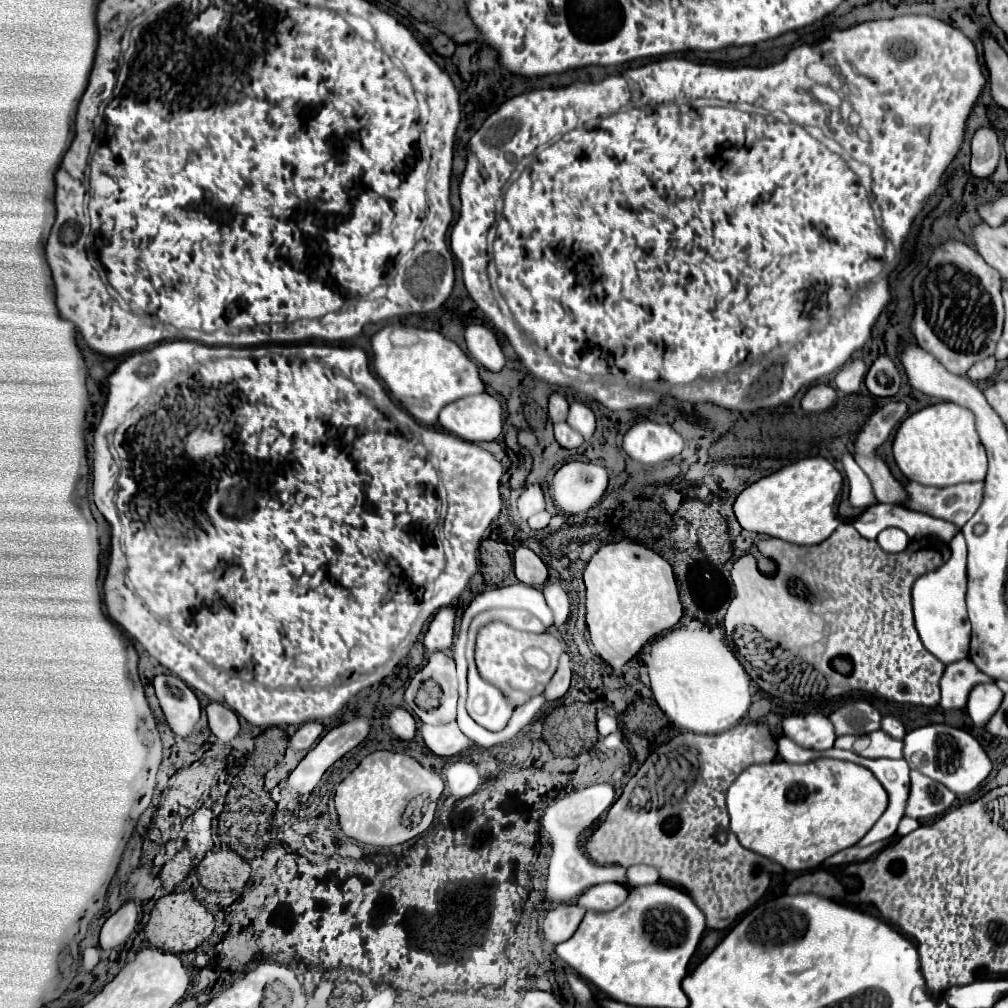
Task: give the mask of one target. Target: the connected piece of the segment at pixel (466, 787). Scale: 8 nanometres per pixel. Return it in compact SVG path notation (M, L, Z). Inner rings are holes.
M469 762L449 764L449 766L445 768L445 776L447 776L449 792L451 792L457 800L471 796L471 794L477 792L479 786L481 786L479 772L477 772L477 768L475 768L473 764L469 764Z

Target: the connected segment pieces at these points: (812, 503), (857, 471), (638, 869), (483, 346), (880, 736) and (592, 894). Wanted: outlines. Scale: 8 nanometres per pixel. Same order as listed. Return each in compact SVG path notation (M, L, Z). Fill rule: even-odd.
M823 456L803 458L747 486L735 498L733 512L743 530L767 534L799 546L819 544L827 540L839 524L835 506L841 486L841 474Z
M841 454L841 462L845 468L845 476L849 482L849 502L853 506L871 506L875 504L875 496L869 484L867 474L857 466L857 462L853 460L853 454Z
M631 866L631 868L627 868L627 878L635 886L653 884L653 882L661 880L659 872L655 868L651 868L651 866Z
M479 324L467 326L465 342L467 342L467 350L469 350L471 358L477 364L485 366L491 372L499 372L505 366L505 354L491 328L479 326Z
M881 730L865 736L865 740L867 746L859 750L859 754L865 758L903 758L903 742Z
M605 883L592 886L583 892L577 900L579 906L585 910L595 910L595 912L611 912L617 906L621 906L628 896L628 890L619 884Z

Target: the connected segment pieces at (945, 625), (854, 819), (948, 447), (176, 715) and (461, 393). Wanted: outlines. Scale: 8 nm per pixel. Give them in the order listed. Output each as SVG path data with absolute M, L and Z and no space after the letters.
M961 531L948 544L950 559L931 572L924 574L913 584L913 610L915 628L923 646L945 666L969 656L971 624L967 618L967 546Z
M819 758L807 764L789 764L781 760L769 764L753 764L739 774L727 792L731 832L737 834L745 848L781 864L787 872L813 870L829 856L855 846L857 840L867 834L879 820L885 808L887 792L867 768L831 758Z
M953 402L931 404L907 416L893 440L893 460L907 480L925 486L977 482L987 476L987 452L975 428L975 414Z
M173 674L157 676L153 686L171 730L179 736L187 736L201 718L197 696L183 680Z
M389 324L371 338L371 346L377 376L385 382L393 398L425 426L433 426L437 422L443 406L459 398L479 394L479 384L483 384L477 364L453 340L435 330Z

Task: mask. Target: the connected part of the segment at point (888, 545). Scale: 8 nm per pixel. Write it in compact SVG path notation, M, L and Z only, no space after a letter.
M887 528L887 530L883 530L883 534L877 536L877 542L885 552L896 554L907 548L910 538L899 528Z

